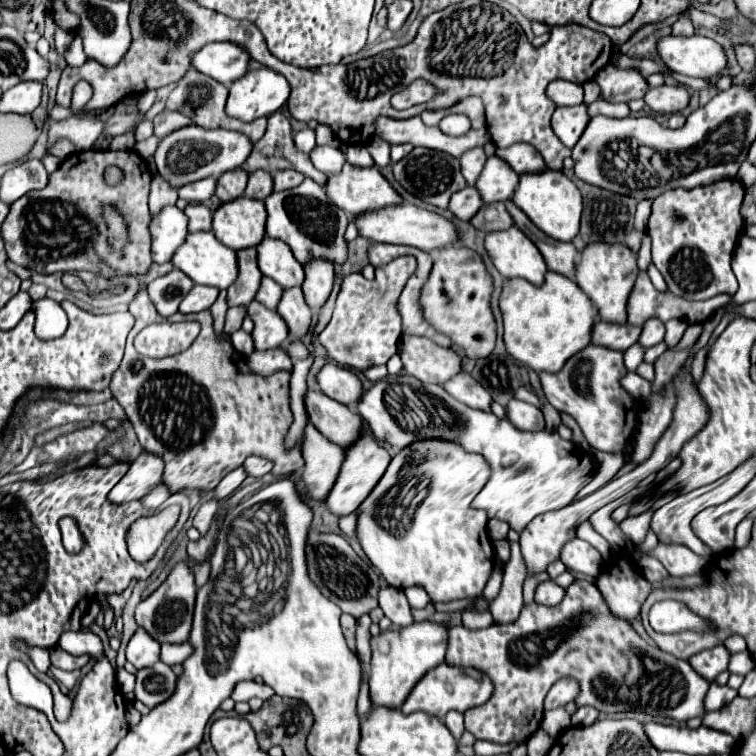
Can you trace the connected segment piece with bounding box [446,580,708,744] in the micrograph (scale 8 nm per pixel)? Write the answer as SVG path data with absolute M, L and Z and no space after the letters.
M576 580L566 590L566 596L558 606L542 606L536 602L526 604L520 616L510 624L492 624L490 628L482 630L454 626L450 630L446 662L482 670L492 678L496 686L492 698L484 706L468 710L464 714L464 724L476 740L488 740L496 744L522 742L532 736L542 722L544 696L562 678L572 678L580 684L576 708L590 704L604 714L640 710L652 716L668 716L678 722L690 720L694 716L704 716L704 696L708 692L708 682L698 676L694 668L690 668L690 662L646 644L628 620L610 616L610 608L606 608L604 596L600 596L598 588L590 580Z

